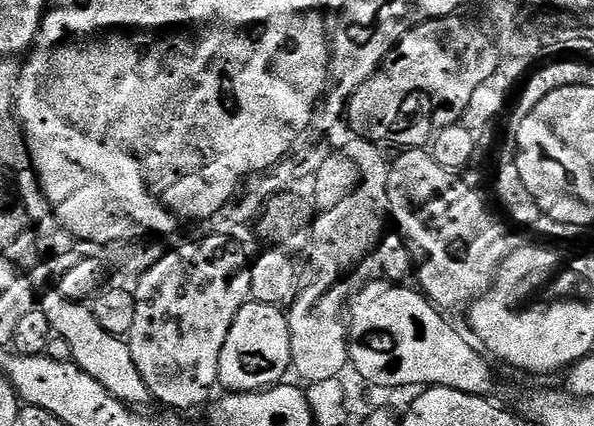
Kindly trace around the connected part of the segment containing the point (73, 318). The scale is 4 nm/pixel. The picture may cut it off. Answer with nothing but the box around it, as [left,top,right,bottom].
[39,293,151,409]

